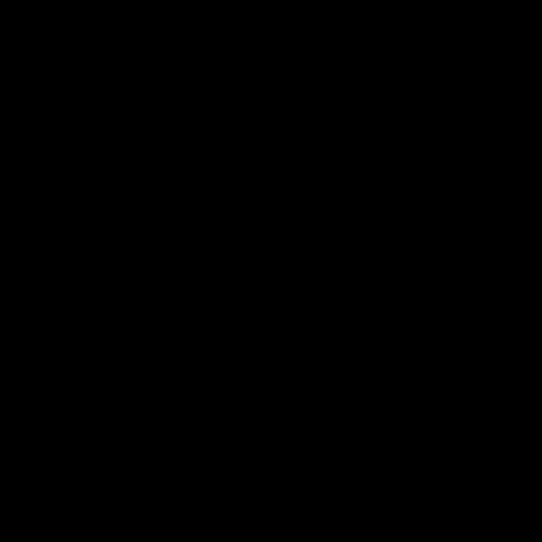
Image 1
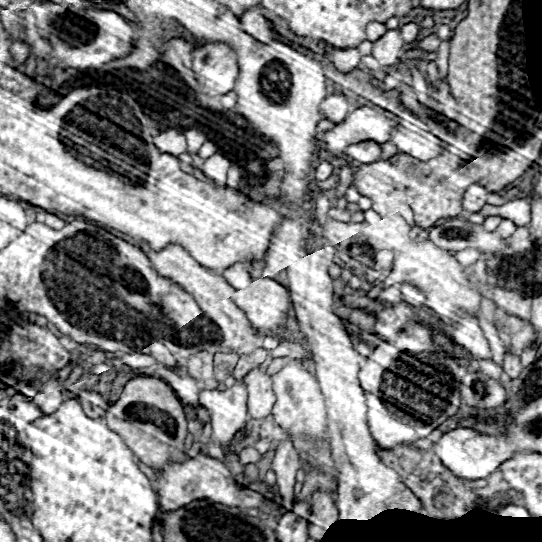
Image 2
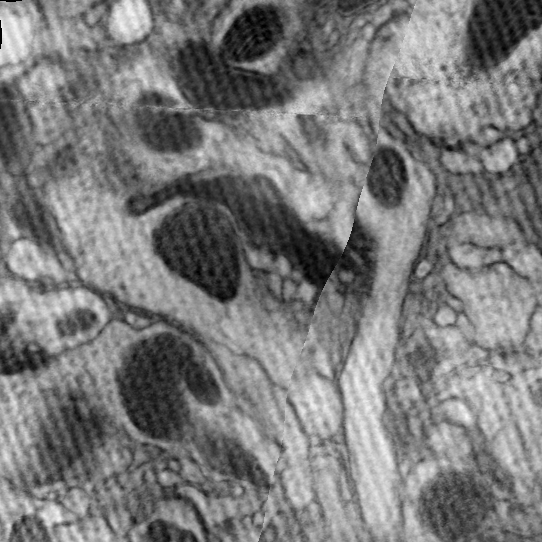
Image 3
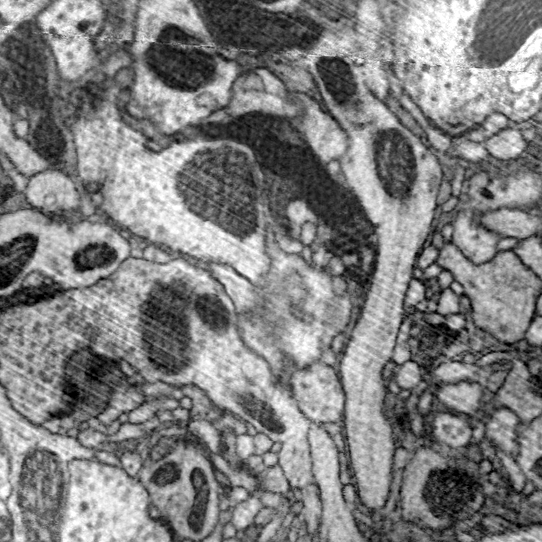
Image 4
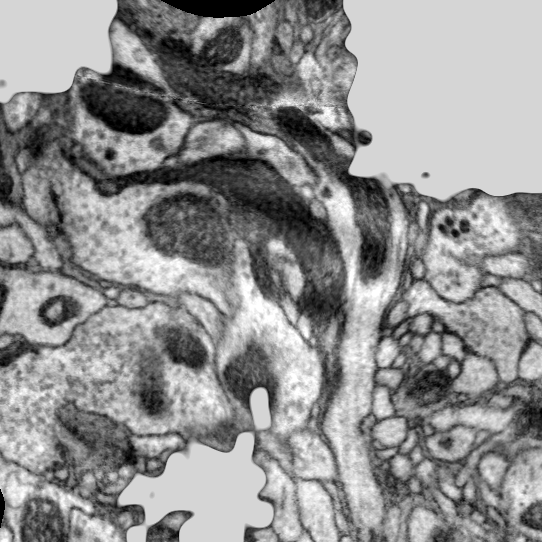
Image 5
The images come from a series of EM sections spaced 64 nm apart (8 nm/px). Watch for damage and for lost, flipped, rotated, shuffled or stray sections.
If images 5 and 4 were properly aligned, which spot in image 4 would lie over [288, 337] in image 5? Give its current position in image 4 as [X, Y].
[316, 280]

